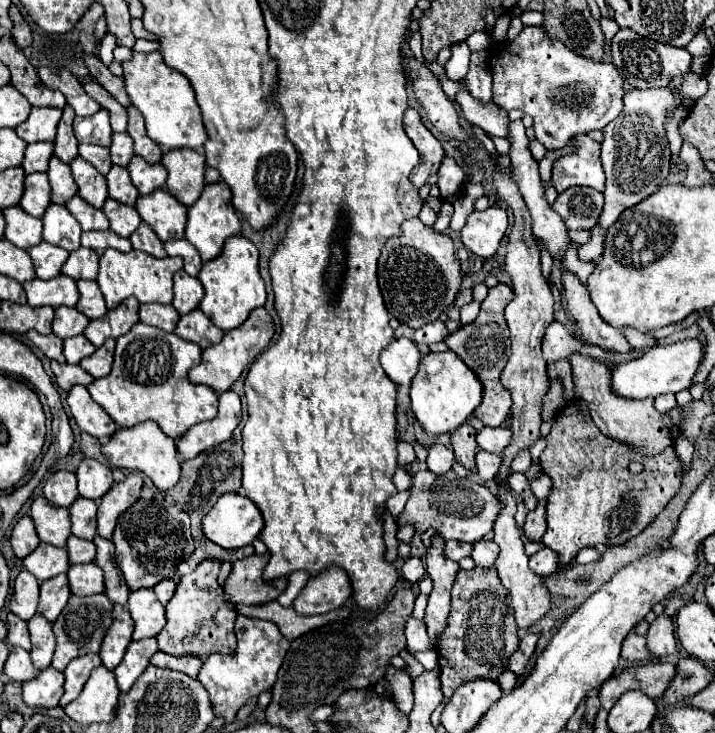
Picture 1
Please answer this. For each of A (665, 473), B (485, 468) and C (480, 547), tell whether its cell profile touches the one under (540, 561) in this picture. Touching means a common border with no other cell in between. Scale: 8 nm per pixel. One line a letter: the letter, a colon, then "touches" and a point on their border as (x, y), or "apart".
A: touches (556, 555)
B: apart
C: apart

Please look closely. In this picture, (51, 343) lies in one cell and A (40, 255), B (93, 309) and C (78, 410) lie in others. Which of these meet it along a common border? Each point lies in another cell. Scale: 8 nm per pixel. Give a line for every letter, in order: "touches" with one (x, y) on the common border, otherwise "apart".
A: apart
B: apart
C: apart

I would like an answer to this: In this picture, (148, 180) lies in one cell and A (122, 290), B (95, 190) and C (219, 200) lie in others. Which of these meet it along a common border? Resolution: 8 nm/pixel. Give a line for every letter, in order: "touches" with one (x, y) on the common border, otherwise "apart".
A: apart
B: apart
C: apart

